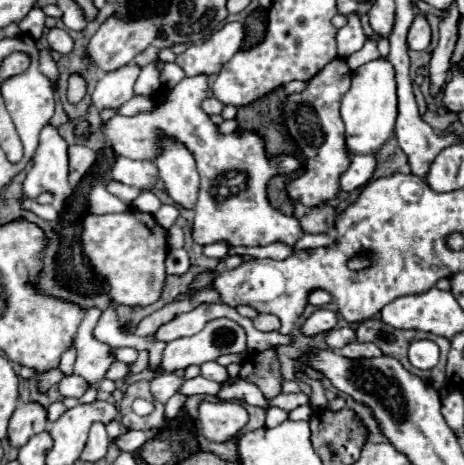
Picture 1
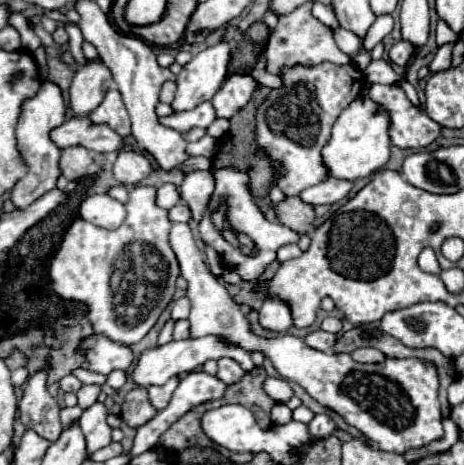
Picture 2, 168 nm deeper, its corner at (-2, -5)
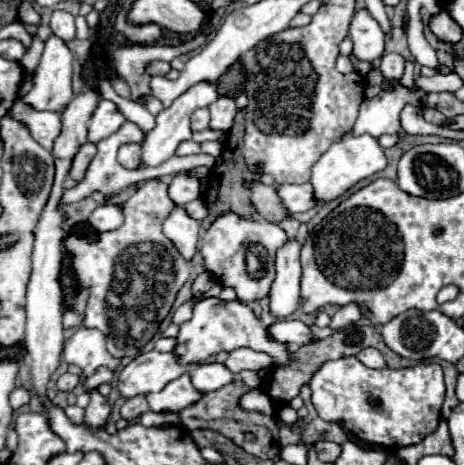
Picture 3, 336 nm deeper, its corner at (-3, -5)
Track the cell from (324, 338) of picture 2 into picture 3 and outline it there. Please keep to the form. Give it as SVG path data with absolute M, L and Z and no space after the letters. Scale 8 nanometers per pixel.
M285 319L285 321L277 321L277 323L269 325L267 333L271 333L271 339L291 343L295 347L301 347L301 345L307 345L313 341L311 329L305 323L293 321L293 319Z

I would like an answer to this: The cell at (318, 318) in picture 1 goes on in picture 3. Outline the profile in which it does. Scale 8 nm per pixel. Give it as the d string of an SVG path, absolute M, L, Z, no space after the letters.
M355 303L343 305L343 307L337 311L337 315L331 319L331 325L329 325L329 327L337 331L337 329L343 329L343 327L359 321L361 317L363 317L363 313L361 313L361 309L359 309Z

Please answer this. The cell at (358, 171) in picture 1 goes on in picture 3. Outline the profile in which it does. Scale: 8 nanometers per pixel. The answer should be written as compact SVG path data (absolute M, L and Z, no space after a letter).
M301 183L301 185L275 185L275 191L283 203L285 209L289 209L291 213L297 211L309 211L311 207L315 207L315 199L313 199L313 187L309 183Z

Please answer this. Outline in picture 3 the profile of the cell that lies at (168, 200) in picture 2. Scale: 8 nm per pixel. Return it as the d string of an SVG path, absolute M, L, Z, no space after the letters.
M177 173L169 185L169 197L179 203L185 205L189 201L195 201L201 197L201 183L199 177L189 177L183 173Z

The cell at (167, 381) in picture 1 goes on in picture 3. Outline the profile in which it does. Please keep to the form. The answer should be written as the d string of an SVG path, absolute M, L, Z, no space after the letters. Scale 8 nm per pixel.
M183 373L179 379L167 383L161 391L147 393L147 401L149 401L151 411L155 411L155 413L163 413L163 411L179 413L185 407L199 401L199 397L203 397L203 395L205 395L203 391L199 393L193 387L189 373Z

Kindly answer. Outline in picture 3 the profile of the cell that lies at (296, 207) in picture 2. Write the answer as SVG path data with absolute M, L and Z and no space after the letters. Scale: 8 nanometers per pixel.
M245 181L245 185L251 191L251 205L263 219L271 223L279 223L289 215L289 211L283 207L273 187L263 185L261 181Z

